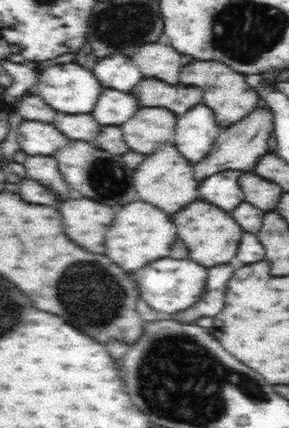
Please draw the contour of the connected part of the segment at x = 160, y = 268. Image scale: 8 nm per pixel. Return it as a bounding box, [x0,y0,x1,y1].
[135,259,208,316]

